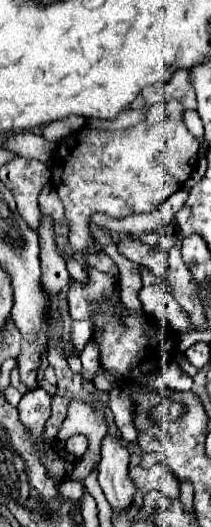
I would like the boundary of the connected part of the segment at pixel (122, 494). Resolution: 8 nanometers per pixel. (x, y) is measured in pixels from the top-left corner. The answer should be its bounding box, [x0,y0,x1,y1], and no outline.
[99,435,135,511]

